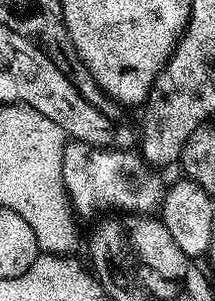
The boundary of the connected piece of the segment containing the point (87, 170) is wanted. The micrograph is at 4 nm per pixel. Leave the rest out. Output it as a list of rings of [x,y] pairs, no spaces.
[[[81,140],[65,143],[62,154],[64,189],[73,209],[80,212],[152,212],[164,202],[166,184],[160,181],[155,167],[148,165],[143,156],[119,152],[112,146],[93,146]]]

